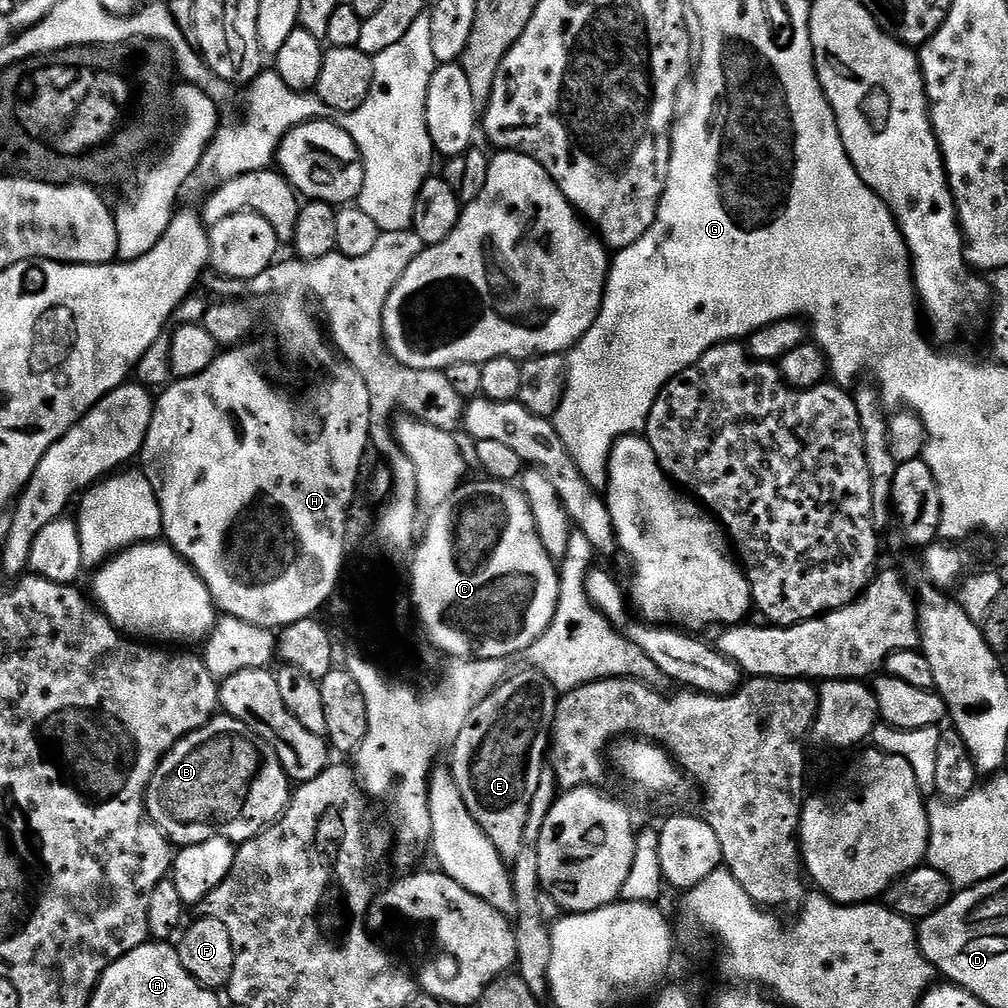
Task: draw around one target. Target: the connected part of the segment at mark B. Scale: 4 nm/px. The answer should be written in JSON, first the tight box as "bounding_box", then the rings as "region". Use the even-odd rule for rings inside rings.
{"bounding_box":[144,714,293,846],"region":[[[217,714],[160,757],[144,791],[144,811],[173,845],[221,836],[239,846],[280,819],[293,791],[278,754],[233,716]]]}

